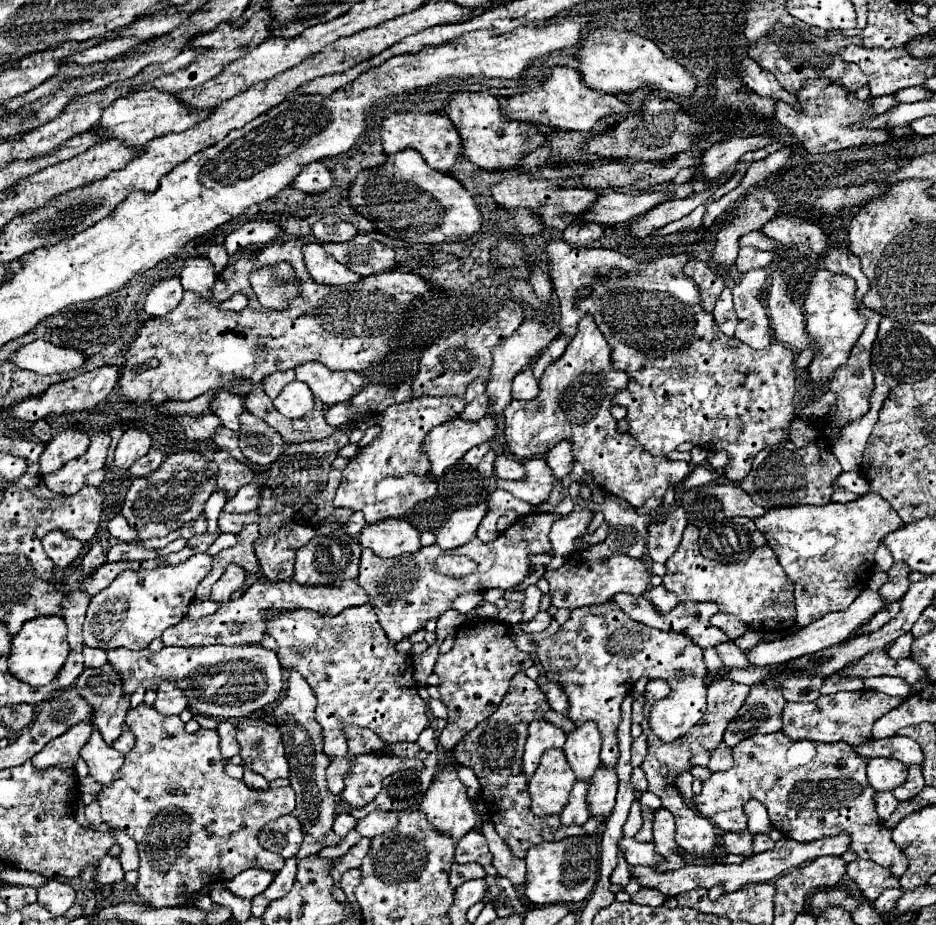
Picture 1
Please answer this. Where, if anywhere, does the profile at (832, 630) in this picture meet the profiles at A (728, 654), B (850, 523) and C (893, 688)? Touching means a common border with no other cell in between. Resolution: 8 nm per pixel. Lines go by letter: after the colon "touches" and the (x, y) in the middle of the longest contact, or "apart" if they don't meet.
A: touches (747, 658)
B: touches (836, 610)
C: apart

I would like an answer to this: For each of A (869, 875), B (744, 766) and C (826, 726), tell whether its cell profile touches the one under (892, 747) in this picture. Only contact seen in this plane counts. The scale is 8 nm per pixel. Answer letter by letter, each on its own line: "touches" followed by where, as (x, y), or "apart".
A: apart
B: touches (860, 754)
C: touches (862, 742)

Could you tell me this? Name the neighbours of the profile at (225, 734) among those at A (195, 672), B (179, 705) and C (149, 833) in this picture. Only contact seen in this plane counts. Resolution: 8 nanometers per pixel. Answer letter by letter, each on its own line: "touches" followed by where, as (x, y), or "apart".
A: touches (226, 720)
B: apart
C: touches (219, 747)

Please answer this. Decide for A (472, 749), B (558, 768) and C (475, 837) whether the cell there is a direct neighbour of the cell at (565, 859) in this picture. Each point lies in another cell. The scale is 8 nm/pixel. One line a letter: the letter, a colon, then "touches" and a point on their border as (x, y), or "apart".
A: touches (552, 841)
B: apart
C: apart

